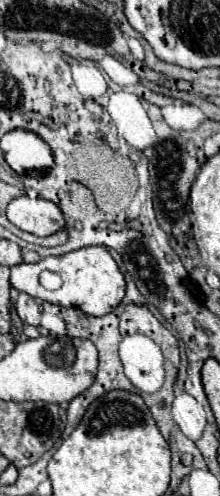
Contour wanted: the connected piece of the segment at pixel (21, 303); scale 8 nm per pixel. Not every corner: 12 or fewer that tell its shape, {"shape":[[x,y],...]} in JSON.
{"shape":[[28,293],[16,299],[22,323],[40,325],[40,307]]}

